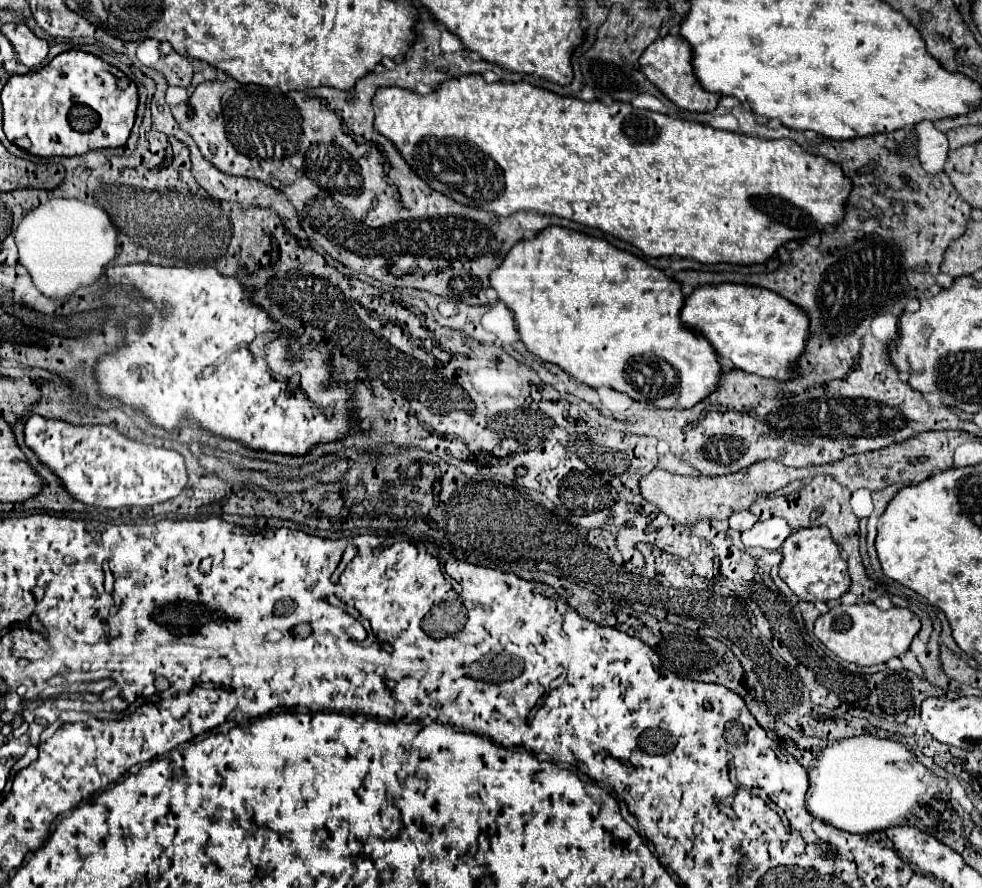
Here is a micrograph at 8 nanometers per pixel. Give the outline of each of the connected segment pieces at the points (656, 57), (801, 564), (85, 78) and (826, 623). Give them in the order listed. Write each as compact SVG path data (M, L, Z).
M666 35L658 41L654 41L646 51L644 57L640 57L644 75L672 101L676 103L680 109L692 111L692 113L706 113L706 111L714 111L718 101L720 101L720 93L710 93L706 91L692 69L692 47L686 39L682 39L680 35Z
M806 527L794 531L788 541L782 545L782 563L780 563L780 577L782 581L804 601L834 601L840 599L850 589L850 577L848 577L848 565L846 559L840 555L840 547L834 543L828 527Z
M64 51L56 55L46 67L40 71L32 71L26 75L12 75L2 89L2 105L4 105L4 133L10 141L20 137L28 137L32 141L30 153L40 157L52 155L82 155L90 149L104 147L122 147L130 137L136 119L138 107L138 87L134 83L128 89L118 87L118 79L124 73L102 59L84 53L84 51Z
M874 603L864 605L836 605L826 615L814 621L814 635L840 659L852 661L856 665L880 665L892 657L900 657L908 651L912 639L920 631L920 619L910 609L892 607L880 611Z

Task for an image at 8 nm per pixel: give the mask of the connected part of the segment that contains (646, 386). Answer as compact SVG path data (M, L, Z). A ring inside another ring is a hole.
M546 227L544 231L538 233L538 237L530 239L530 241L524 239L508 251L508 257L504 259L504 263L492 271L492 287L498 291L498 299L502 299L508 305L508 309L514 313L518 333L520 333L520 339L526 345L526 349L530 353L538 355L542 361L550 361L550 363L558 365L570 377L574 377L576 381L580 381L588 387L594 387L594 389L610 387L614 391L626 393L634 401L644 401L644 403L650 403L660 409L688 409L688 407L694 407L696 403L700 403L702 399L706 399L708 395L712 395L716 391L716 385L720 383L722 369L720 369L720 361L718 361L718 355L716 355L712 343L708 343L708 339L702 337L702 333L696 333L694 329L682 325L682 321L680 321L680 309L684 307L684 293L682 293L680 283L674 277L666 275L662 269L650 267L640 257L632 255L630 251L620 251L604 239L590 237L590 235L570 231L564 227Z

